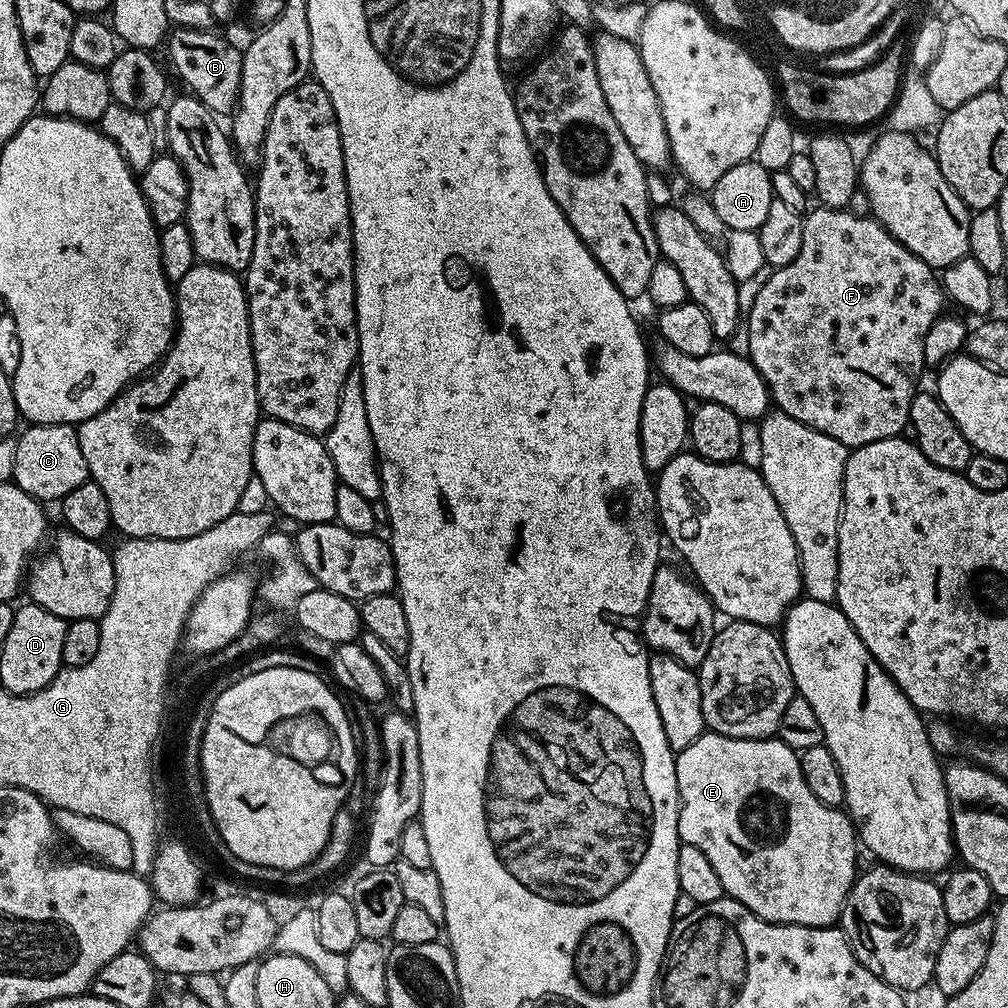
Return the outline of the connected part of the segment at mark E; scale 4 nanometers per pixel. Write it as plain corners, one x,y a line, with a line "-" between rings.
708,730
698,737
693,744
686,746
676,756
676,781
680,791
680,821
678,830
681,841
690,846
698,846
706,858
710,858
710,866
714,866
718,878
722,882
725,893
731,899
742,902
758,918
769,920
772,924
801,924
811,928
826,928
835,925
840,919
840,911
852,884
856,881
856,848
858,837
856,825
847,811
831,808
829,804
818,802
810,786
806,786
806,778
802,778
800,757
790,746
786,746
779,738
765,738
762,740
739,740
733,736
720,736
717,732

